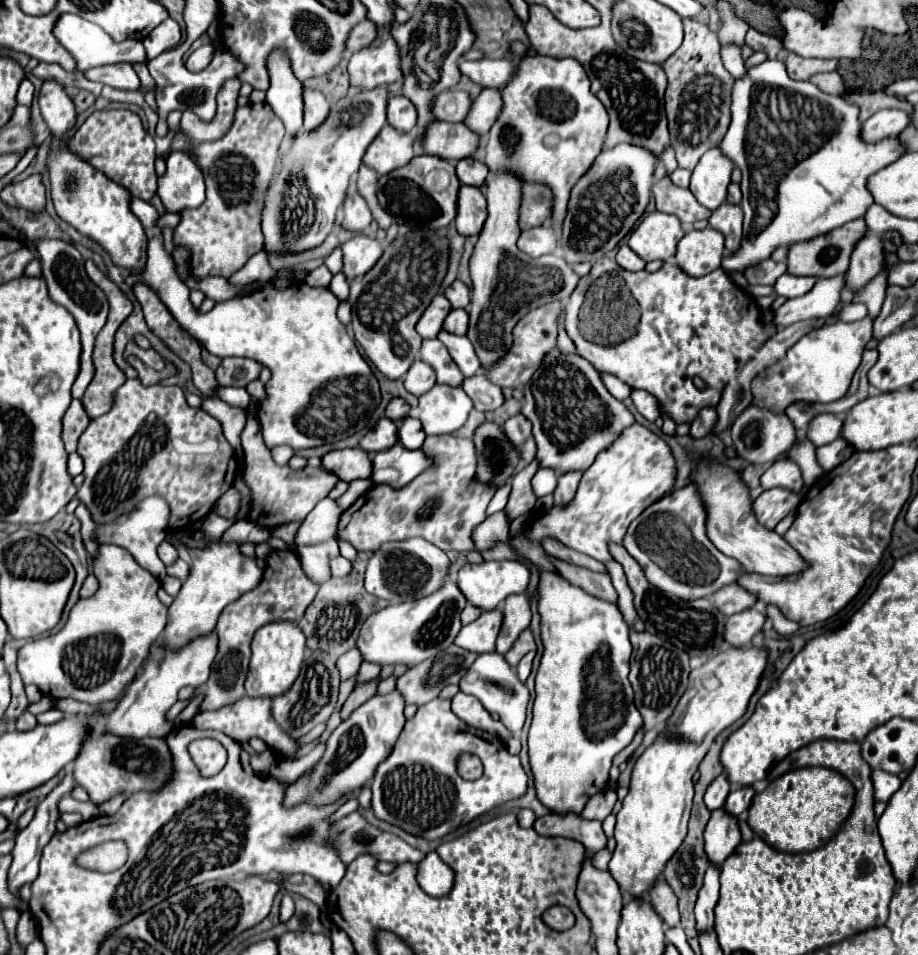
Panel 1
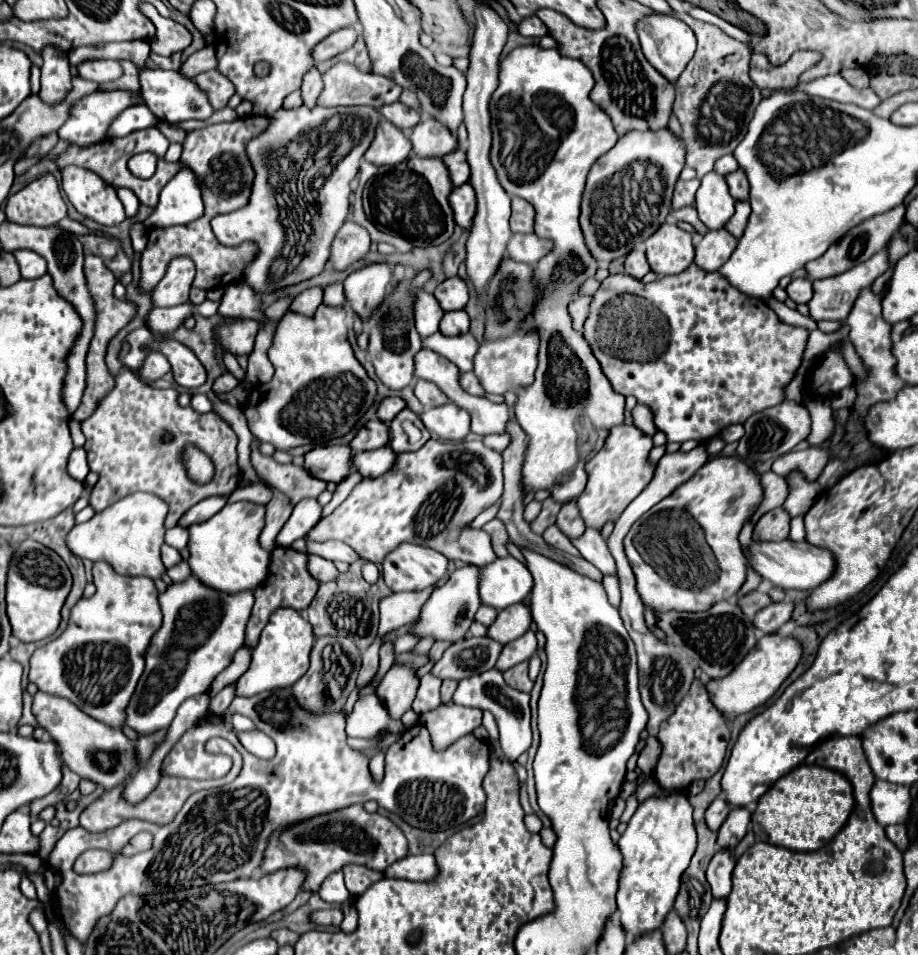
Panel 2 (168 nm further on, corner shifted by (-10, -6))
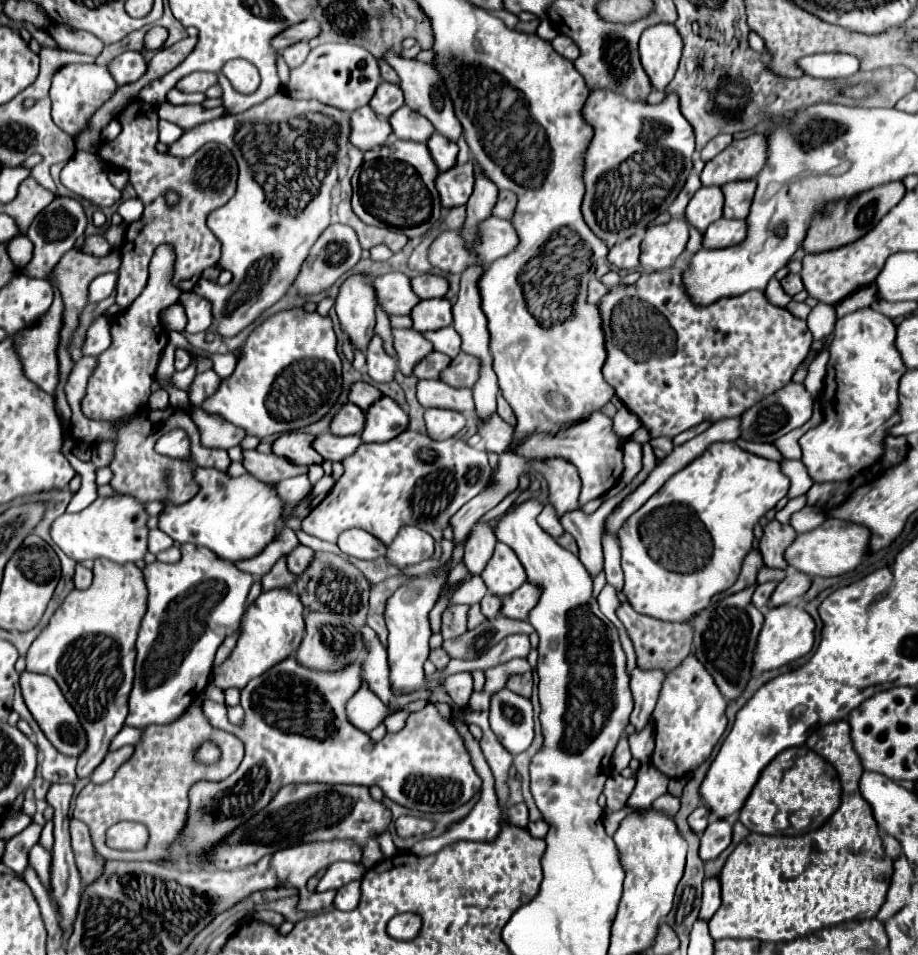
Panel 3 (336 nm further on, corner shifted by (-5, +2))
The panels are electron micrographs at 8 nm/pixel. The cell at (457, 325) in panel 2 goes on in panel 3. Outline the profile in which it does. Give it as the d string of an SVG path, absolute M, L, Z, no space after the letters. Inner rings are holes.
M443 297L435 299L423 299L415 309L409 313L413 321L413 329L417 333L427 333L427 331L437 331L453 323L453 313L451 313L451 303Z

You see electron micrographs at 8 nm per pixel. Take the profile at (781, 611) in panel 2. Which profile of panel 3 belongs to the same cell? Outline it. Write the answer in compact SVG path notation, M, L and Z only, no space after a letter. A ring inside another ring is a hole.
M787 569L787 577L779 583L779 587L775 589L769 607L779 607L779 605L787 605L797 601L803 593L807 593L807 589L811 587L811 577L807 577L807 573L799 573L797 569Z

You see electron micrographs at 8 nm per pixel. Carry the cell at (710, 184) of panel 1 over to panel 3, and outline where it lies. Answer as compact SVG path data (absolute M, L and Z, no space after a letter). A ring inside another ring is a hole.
M701 187L687 205L685 221L699 233L705 233L709 223L723 215L723 193L719 187Z

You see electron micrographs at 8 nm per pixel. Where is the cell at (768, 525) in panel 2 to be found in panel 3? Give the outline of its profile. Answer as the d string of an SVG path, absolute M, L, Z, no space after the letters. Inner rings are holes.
M771 521L765 529L763 529L763 539L759 543L759 551L763 557L765 567L771 569L787 569L787 561L783 557L787 545L791 545L791 539L797 537L795 529L791 525L783 525L779 521Z

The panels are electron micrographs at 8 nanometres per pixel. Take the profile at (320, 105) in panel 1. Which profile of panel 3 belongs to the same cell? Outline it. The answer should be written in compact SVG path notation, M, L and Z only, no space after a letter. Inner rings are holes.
M299 41L299 43L295 43L283 51L283 59L291 69L299 67L307 55L309 55L309 43L307 41Z

